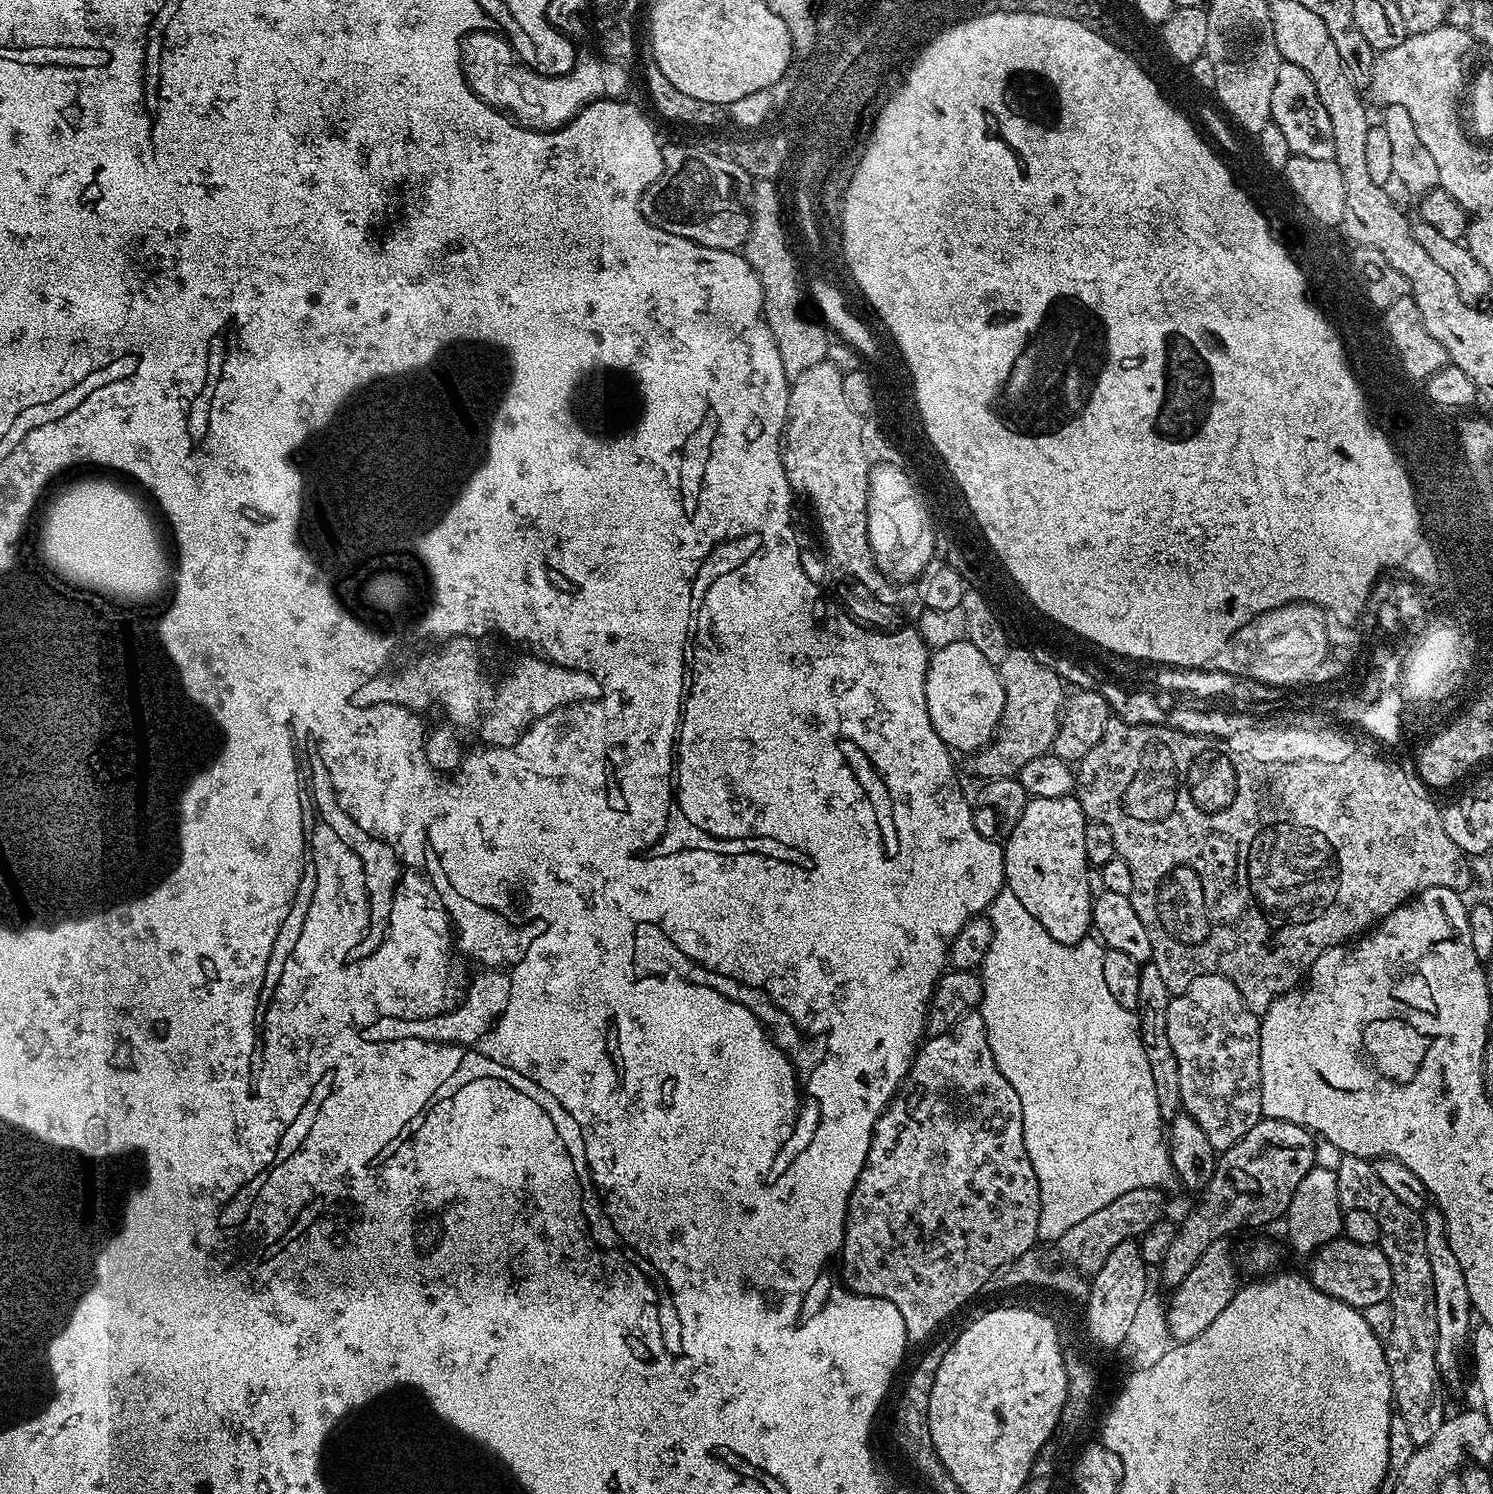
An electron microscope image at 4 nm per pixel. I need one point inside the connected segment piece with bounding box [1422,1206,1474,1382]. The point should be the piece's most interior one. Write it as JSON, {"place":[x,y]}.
{"place":[1454,1311]}

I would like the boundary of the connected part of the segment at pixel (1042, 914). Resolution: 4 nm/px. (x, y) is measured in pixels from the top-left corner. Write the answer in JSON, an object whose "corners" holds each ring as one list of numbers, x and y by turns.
{"corners":[[1075,795,1063,796,1062,798,1038,798,1031,797,1028,805,1022,810,1022,814,1018,818,1018,822,1014,826,1014,830,1003,841,1002,847,1004,850,1004,882,1007,891,1014,894,1014,898,1018,898,1018,902,1022,902,1022,906,1026,906,1026,910,1030,910,1030,914,1034,914,1034,918,1038,918,1038,922,1048,933,1050,938,1054,938,1063,944,1074,945,1079,940,1085,939,1089,935,1092,928,1092,901,1094,899,1094,891,1092,892,1092,884,1088,881,1088,871,1090,865,1086,858,1086,832,1084,825,1086,817,1082,806,1077,802]]}

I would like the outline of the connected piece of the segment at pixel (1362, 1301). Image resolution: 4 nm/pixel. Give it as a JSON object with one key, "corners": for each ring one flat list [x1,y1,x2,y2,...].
{"corners":[[1337,1238,1324,1247,1317,1248,1309,1260,1312,1261,1306,1269,1308,1281,1322,1290,1322,1294,1330,1294,1330,1298,1338,1298,1352,1308,1363,1310,1391,1297,1390,1262,1378,1246]]}

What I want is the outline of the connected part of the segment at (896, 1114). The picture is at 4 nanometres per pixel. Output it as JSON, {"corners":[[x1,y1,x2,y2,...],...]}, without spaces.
{"corners":[[979,1011,967,1012,958,1023,950,1026,950,1030,921,1043,906,1078,900,1083,896,1095,874,1126,862,1174,858,1174,858,1182,848,1203,844,1223,844,1247,840,1249,838,1257,840,1272,844,1275,842,1283,849,1292,858,1296,886,1298,886,1302,894,1302,894,1306,898,1306,898,1314,902,1314,902,1322,906,1322,909,1341,924,1340,947,1316,954,1315,983,1284,987,1285,1001,1268,1037,1247,1039,1217,1040,1187,1034,1174,1034,1166,1030,1162,1030,1154,1026,1154,1022,1102,1014,1086,1010,1086,1010,1082,1006,1082,1006,1078,998,1070,994,1054,990,1054,984,1019,980,1017]]}

